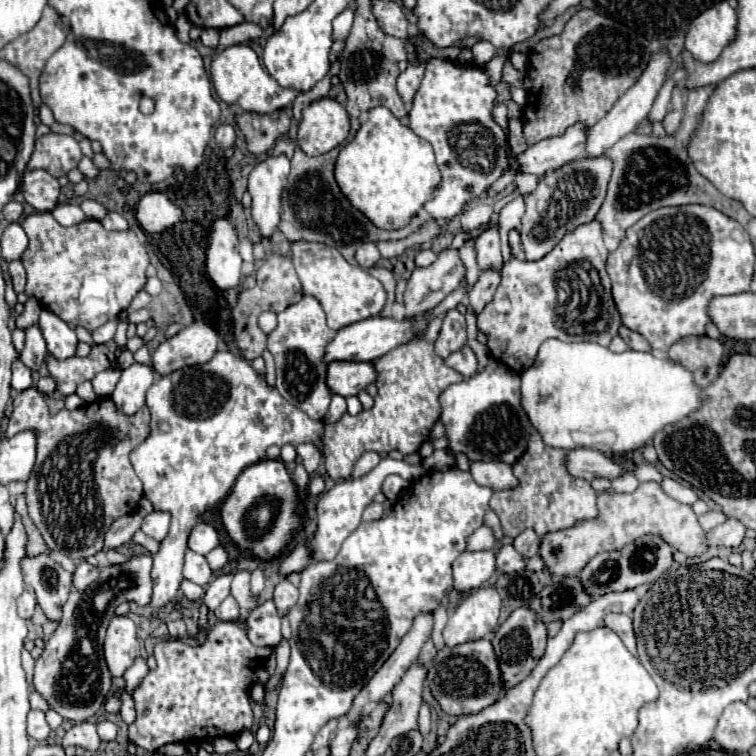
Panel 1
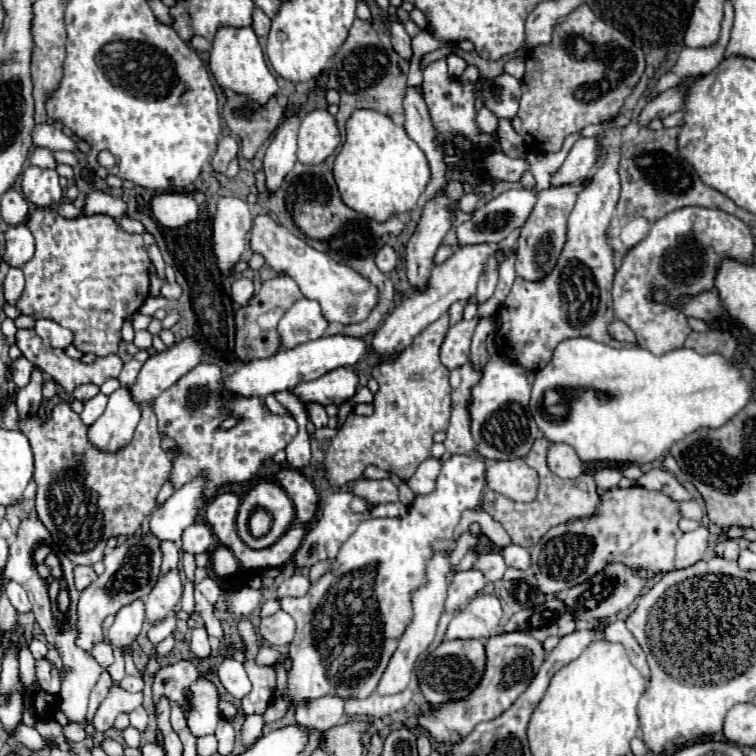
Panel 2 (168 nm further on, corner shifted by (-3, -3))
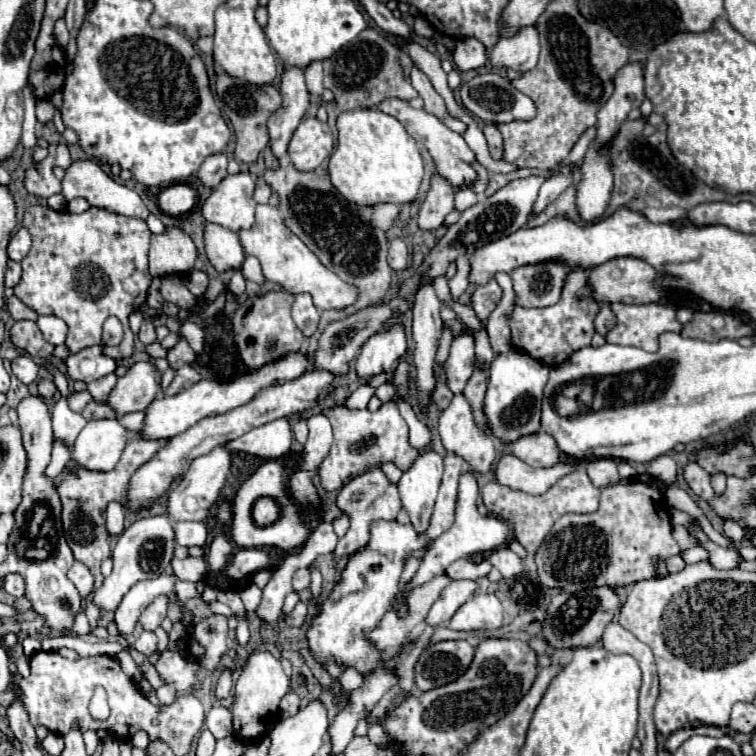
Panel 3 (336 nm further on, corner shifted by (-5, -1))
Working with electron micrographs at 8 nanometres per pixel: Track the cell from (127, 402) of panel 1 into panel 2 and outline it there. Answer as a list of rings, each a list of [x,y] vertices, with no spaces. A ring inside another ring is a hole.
[[[119,388],[109,396],[105,412],[89,426],[87,440],[95,450],[115,454],[131,442],[139,418],[141,406],[131,400],[129,388]]]

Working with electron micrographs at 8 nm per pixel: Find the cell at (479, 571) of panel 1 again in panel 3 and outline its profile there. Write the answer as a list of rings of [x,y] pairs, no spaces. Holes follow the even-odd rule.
[[[453,580],[441,592],[439,600],[431,606],[425,620],[431,626],[439,626],[443,622],[449,622],[453,618],[453,614],[463,606],[463,602],[467,602],[467,598],[471,598],[475,594],[477,588],[479,588],[479,584],[475,580]]]

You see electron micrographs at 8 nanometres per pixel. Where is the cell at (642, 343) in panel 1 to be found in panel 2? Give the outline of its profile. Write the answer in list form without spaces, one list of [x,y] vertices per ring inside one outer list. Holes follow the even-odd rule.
[[[611,320],[609,322],[609,334],[619,340],[619,342],[625,342],[625,344],[635,344],[635,336],[633,332],[629,330],[629,326],[621,320]]]

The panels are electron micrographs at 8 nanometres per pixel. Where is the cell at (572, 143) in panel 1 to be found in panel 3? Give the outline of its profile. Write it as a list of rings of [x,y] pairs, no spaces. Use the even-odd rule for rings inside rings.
[[[387,98],[385,102],[379,104],[379,110],[383,110],[385,114],[391,114],[393,118],[397,118],[405,126],[405,130],[429,150],[431,158],[437,164],[439,174],[445,176],[453,184],[453,188],[467,186],[467,184],[471,184],[475,180],[477,172],[475,172],[473,164],[477,162],[477,158],[475,158],[475,152],[467,146],[467,142],[463,140],[461,134],[455,134],[453,130],[443,126],[443,122],[439,122],[439,118],[435,118],[433,114],[429,114],[425,110],[415,110],[415,108],[411,108],[407,102],[403,102],[399,98]]]

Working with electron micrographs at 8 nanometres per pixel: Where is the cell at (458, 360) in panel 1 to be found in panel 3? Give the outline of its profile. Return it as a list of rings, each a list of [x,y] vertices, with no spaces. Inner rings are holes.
[[[455,394],[451,404],[447,406],[447,410],[441,412],[441,416],[439,416],[439,436],[441,436],[441,442],[443,442],[445,450],[465,458],[471,464],[473,470],[477,470],[481,474],[493,470],[493,464],[495,464],[495,440],[493,440],[491,434],[487,436],[487,432],[475,422],[475,418],[471,414],[471,404],[467,402],[467,398],[463,394]]]

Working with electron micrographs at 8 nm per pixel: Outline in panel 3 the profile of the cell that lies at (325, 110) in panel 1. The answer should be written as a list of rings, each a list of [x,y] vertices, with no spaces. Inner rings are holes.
[[[305,118],[289,142],[289,158],[297,170],[315,170],[333,152],[333,134],[327,122]]]

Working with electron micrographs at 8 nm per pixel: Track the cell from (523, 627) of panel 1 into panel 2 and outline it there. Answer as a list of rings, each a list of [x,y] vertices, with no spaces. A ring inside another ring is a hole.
[[[509,632],[509,634],[491,636],[485,642],[485,654],[487,654],[487,662],[485,662],[483,678],[465,698],[443,702],[437,708],[431,706],[425,714],[417,716],[419,726],[427,730],[437,742],[449,746],[459,744],[479,722],[501,716],[519,698],[519,694],[525,692],[525,688],[531,684],[533,676],[537,674],[545,658],[545,650],[541,642],[537,642],[527,632]]]

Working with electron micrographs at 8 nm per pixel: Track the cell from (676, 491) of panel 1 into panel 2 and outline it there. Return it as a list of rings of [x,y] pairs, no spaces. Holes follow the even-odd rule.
[[[653,468],[653,470],[645,472],[645,474],[637,480],[637,484],[643,486],[643,488],[649,488],[649,490],[663,492],[663,494],[667,494],[669,498],[673,498],[673,500],[677,500],[677,502],[691,500],[691,494],[679,484],[679,480],[677,480],[669,470],[663,470],[663,468]]]

